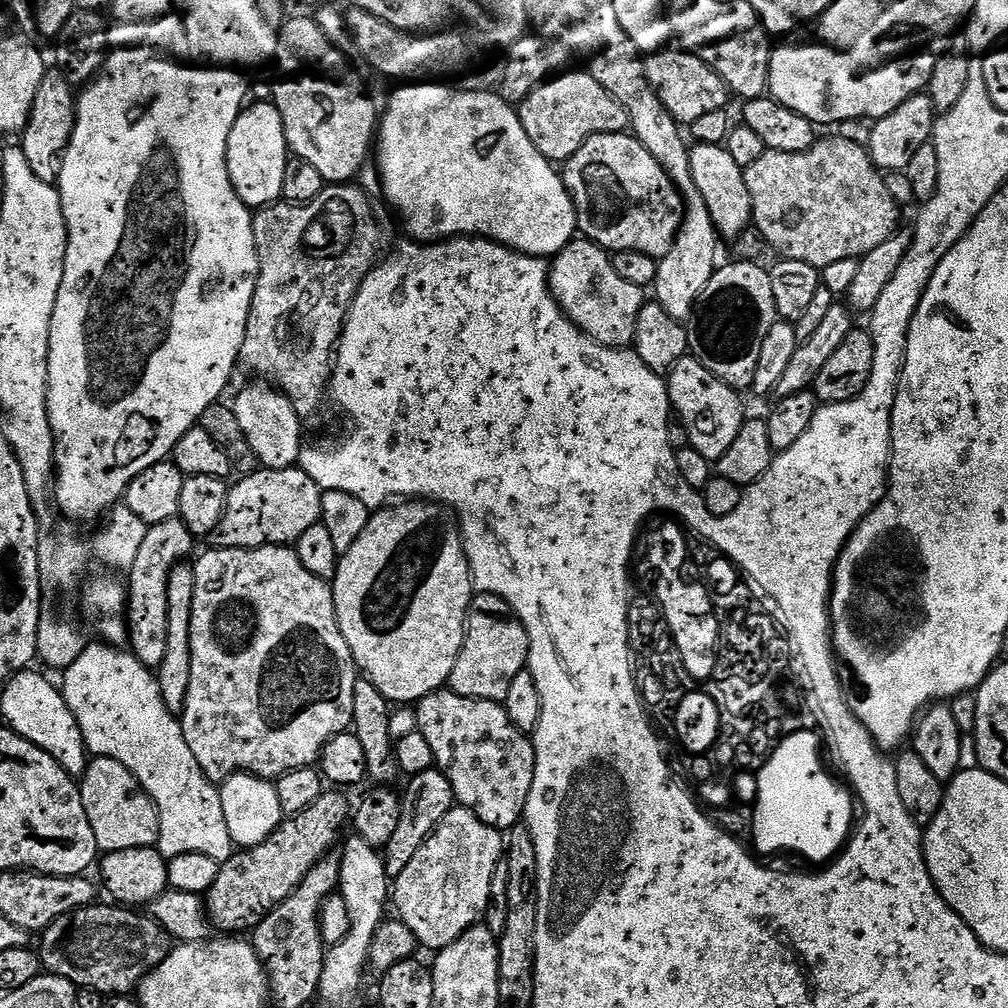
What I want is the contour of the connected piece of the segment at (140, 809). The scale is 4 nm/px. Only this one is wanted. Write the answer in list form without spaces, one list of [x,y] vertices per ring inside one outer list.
[[[105,756],[89,759],[79,786],[82,806],[86,806],[86,818],[90,818],[90,830],[94,830],[96,847],[101,853],[150,848],[159,841],[158,810],[138,778],[134,778],[122,762],[114,762],[114,758]]]

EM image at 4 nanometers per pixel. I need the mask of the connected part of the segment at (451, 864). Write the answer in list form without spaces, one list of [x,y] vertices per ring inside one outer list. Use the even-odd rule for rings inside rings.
[[[453,806],[442,818],[442,822],[426,838],[422,850],[414,854],[402,874],[394,877],[394,887],[390,896],[394,901],[394,912],[398,919],[416,936],[417,945],[424,944],[431,950],[439,950],[450,946],[466,930],[485,919],[490,902],[490,886],[494,882],[494,870],[504,855],[506,840],[501,829],[486,826],[469,808]]]

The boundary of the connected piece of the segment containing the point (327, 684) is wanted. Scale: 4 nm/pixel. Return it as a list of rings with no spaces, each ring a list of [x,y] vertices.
[[[269,546],[267,548],[218,548],[204,552],[200,561],[195,561],[196,585],[194,586],[194,610],[190,618],[190,690],[186,694],[186,706],[179,717],[182,734],[186,734],[186,746],[194,753],[198,766],[213,784],[220,786],[224,780],[236,772],[248,772],[264,780],[275,781],[290,770],[313,767],[319,761],[322,750],[330,738],[349,731],[353,727],[354,688],[358,679],[356,660],[342,638],[338,626],[336,607],[329,581],[320,580],[296,556],[288,546]]]

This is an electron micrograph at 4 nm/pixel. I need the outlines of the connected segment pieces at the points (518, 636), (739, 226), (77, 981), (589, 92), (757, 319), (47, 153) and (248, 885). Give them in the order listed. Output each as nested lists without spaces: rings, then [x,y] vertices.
[[[489,592],[473,595],[464,623],[462,650],[458,662],[454,662],[447,687],[466,698],[503,702],[515,676],[527,667],[528,635],[512,607],[501,596]]]
[[[696,144],[689,151],[688,158],[690,174],[694,174],[694,186],[698,186],[699,193],[710,209],[710,218],[714,218],[716,231],[725,241],[739,241],[752,224],[752,203],[746,190],[744,169],[734,162],[734,158],[730,158],[727,147],[718,144]]]
[[[97,902],[87,908],[76,908],[44,929],[39,937],[38,955],[45,973],[66,978],[77,989],[132,994],[139,989],[146,974],[172,953],[172,936],[151,915],[144,913],[143,916],[140,913],[143,911],[128,906],[108,904]]]
[[[587,70],[572,71],[553,76],[518,105],[520,121],[526,134],[530,134],[530,142],[534,142],[538,154],[553,162],[567,162],[587,140],[598,134],[624,132],[629,127],[624,107],[598,86]]]
[[[740,260],[737,264],[721,263],[716,272],[706,282],[706,290],[698,298],[696,308],[686,321],[688,329],[688,351],[710,374],[714,374],[726,386],[737,390],[751,389],[754,382],[754,370],[758,370],[758,357],[762,354],[762,342],[770,334],[770,326],[777,322],[771,274],[767,267]]]
[[[58,70],[45,71],[42,82],[38,82],[38,92],[34,94],[34,104],[30,106],[28,125],[22,133],[22,147],[30,170],[38,178],[52,182],[58,176],[58,161],[68,145],[70,134],[76,121],[76,96],[73,85]]]
[[[325,790],[318,798],[318,802],[314,802],[314,806],[306,806],[306,810],[302,810],[302,814],[284,818],[277,829],[260,845],[233,851],[232,857],[221,863],[218,878],[214,878],[214,886],[210,886],[210,890],[206,894],[208,923],[215,931],[216,928],[220,931],[217,933],[251,933],[260,925],[262,918],[266,918],[266,914],[270,914],[270,910],[274,910],[282,901],[290,898],[290,894],[294,894],[294,890],[300,885],[302,878],[306,878],[306,874],[310,874],[312,867],[335,849],[332,847],[335,846],[336,839],[338,839],[337,844],[341,839],[340,831],[343,830],[344,823],[347,820],[349,823],[350,820],[350,804],[348,808],[348,800],[344,796],[347,795],[340,790]]]

